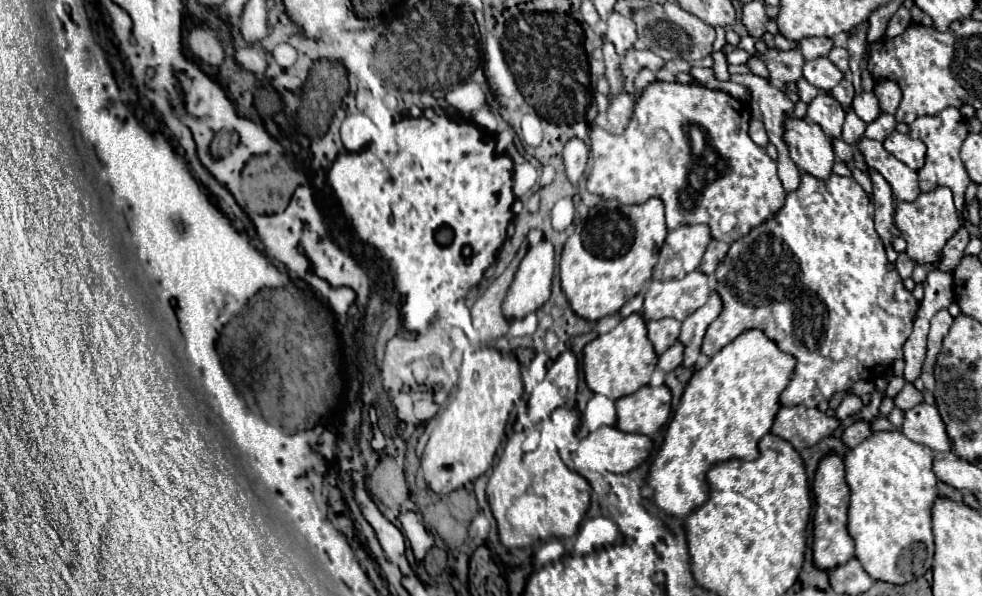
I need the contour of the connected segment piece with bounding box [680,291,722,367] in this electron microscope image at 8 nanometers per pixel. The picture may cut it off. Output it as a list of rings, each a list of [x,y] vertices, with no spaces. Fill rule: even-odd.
[[[712,291],[708,301],[682,323],[680,343],[684,345],[684,361],[682,361],[684,367],[696,367],[704,333],[706,333],[708,325],[720,315],[720,311],[722,311],[720,295],[716,291]]]

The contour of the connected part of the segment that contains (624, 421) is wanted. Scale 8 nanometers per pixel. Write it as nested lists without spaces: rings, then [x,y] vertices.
[[[646,385],[616,401],[616,427],[626,433],[650,435],[662,429],[670,411],[670,389]]]

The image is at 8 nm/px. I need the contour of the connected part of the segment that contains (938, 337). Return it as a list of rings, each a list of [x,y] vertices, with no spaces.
[[[946,309],[938,311],[938,313],[934,315],[934,319],[930,321],[928,351],[926,351],[926,365],[928,365],[928,367],[934,365],[936,355],[938,355],[938,351],[940,351],[940,347],[942,347],[942,339],[946,337],[946,333],[948,333],[952,321],[954,321],[954,319],[952,319],[952,315],[950,315]]]

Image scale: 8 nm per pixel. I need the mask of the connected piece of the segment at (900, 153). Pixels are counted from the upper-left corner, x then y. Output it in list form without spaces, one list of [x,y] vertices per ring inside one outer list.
[[[892,131],[882,145],[886,147],[888,153],[892,153],[896,159],[904,161],[910,169],[918,171],[924,165],[924,155],[926,155],[926,147],[922,141],[910,139],[908,135],[902,135],[898,131]]]

